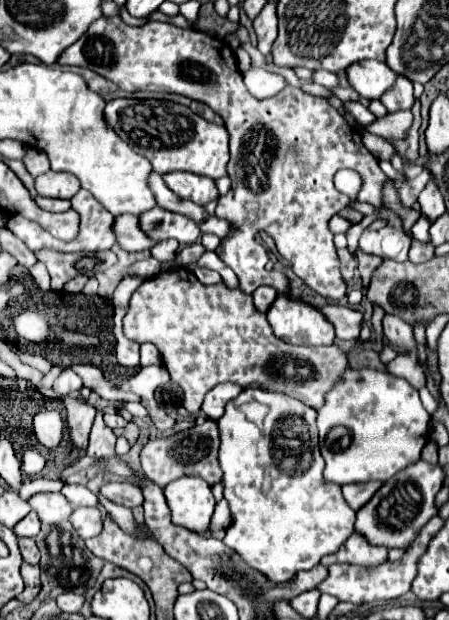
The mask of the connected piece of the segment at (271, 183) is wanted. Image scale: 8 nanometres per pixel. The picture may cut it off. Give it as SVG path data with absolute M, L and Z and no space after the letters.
M119 16L111 18L97 18L91 22L87 32L73 42L67 50L59 54L57 64L61 66L89 66L93 72L101 74L103 78L117 84L121 90L135 92L135 90L151 90L151 92L171 92L181 94L193 100L207 104L215 114L225 120L225 128L229 132L229 150L237 150L233 160L233 168L229 172L231 190L219 198L217 216L231 222L233 234L222 240L215 251L237 276L239 286L245 294L253 294L255 288L261 284L273 286L277 292L291 292L291 286L285 274L273 274L265 270L267 264L267 250L263 244L256 242L258 233L267 232L273 236L279 254L291 262L293 272L317 294L325 296L327 300L343 300L347 294L347 284L339 270L339 258L333 244L333 234L329 232L329 220L333 214L341 212L349 198L341 194L335 184L333 176L341 168L349 168L361 174L361 190L357 198L367 202L375 208L383 206L383 184L388 177L379 167L379 161L361 144L361 136L355 128L347 124L347 120L325 100L303 92L301 88L285 86L277 96L267 100L257 100L243 84L243 76L237 70L233 50L219 38L213 38L205 32L191 30L191 28L177 28L169 22L147 22L145 26L127 26Z

